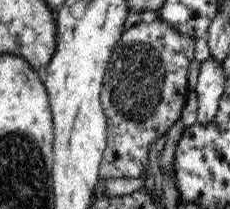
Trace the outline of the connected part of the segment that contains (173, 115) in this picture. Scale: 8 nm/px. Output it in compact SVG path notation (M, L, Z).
M158 19L151 23L139 21L121 35L105 71L100 95L108 123L107 145L99 167L101 179L139 178L150 161L148 155L152 144L166 136L171 127L181 119L188 94L188 66L195 59L195 39L180 34L176 28Z

